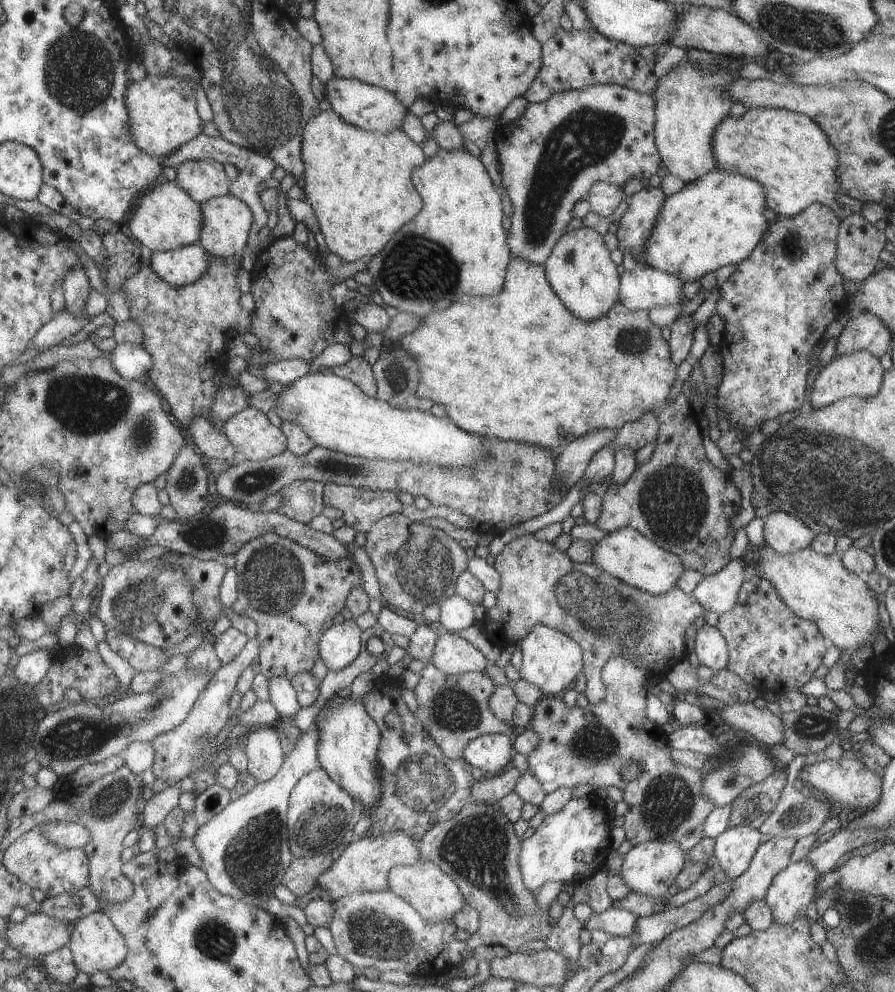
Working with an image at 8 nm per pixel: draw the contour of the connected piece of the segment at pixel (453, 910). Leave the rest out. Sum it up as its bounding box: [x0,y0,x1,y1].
[389,861,466,922]

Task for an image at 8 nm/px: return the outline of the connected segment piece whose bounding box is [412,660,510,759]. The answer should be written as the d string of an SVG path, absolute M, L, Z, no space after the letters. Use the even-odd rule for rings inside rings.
M429 660L419 672L419 682L413 688L417 702L414 717L422 724L425 732L441 748L449 759L462 758L463 750L475 738L487 734L509 734L509 726L490 710L491 694L498 688L487 674L471 671L459 675L447 675L438 670Z

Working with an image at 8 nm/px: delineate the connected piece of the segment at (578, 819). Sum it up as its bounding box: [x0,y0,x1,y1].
[519,796,609,895]

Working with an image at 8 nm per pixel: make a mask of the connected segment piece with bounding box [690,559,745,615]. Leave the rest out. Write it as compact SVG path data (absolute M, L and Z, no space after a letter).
M731 559L718 573L702 578L690 595L702 604L703 611L721 615L733 608L739 586L743 584L745 569L739 559Z

